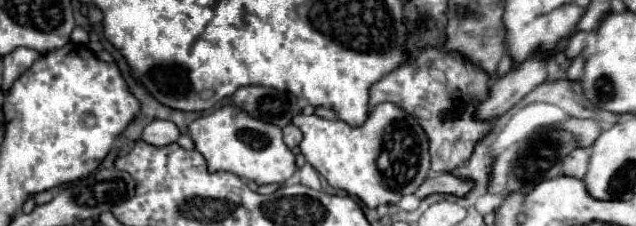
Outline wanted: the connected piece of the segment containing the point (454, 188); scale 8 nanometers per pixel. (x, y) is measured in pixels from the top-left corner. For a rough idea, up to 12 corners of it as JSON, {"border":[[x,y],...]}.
{"border":[[451,174],[425,180],[415,196],[425,198],[433,192],[463,196],[471,190],[469,180]]}

